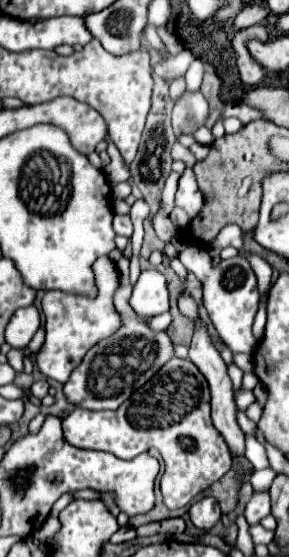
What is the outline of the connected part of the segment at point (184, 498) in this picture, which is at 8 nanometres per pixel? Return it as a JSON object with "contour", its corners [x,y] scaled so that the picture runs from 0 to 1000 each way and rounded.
{"contour":[[[595,641],[505,691],[491,691],[443,720],[401,738],[304,738],[291,745],[235,745],[235,756],[215,759],[221,788],[277,806],[374,810],[415,824],[457,824],[484,813],[505,813],[519,803],[540,803],[561,813],[574,846],[561,853],[561,889],[581,914],[623,914],[651,907],[685,885],[720,878],[761,856],[775,856],[803,838],[803,820],[761,777],[740,770],[727,752],[727,698],[713,677],[657,645]]]}

